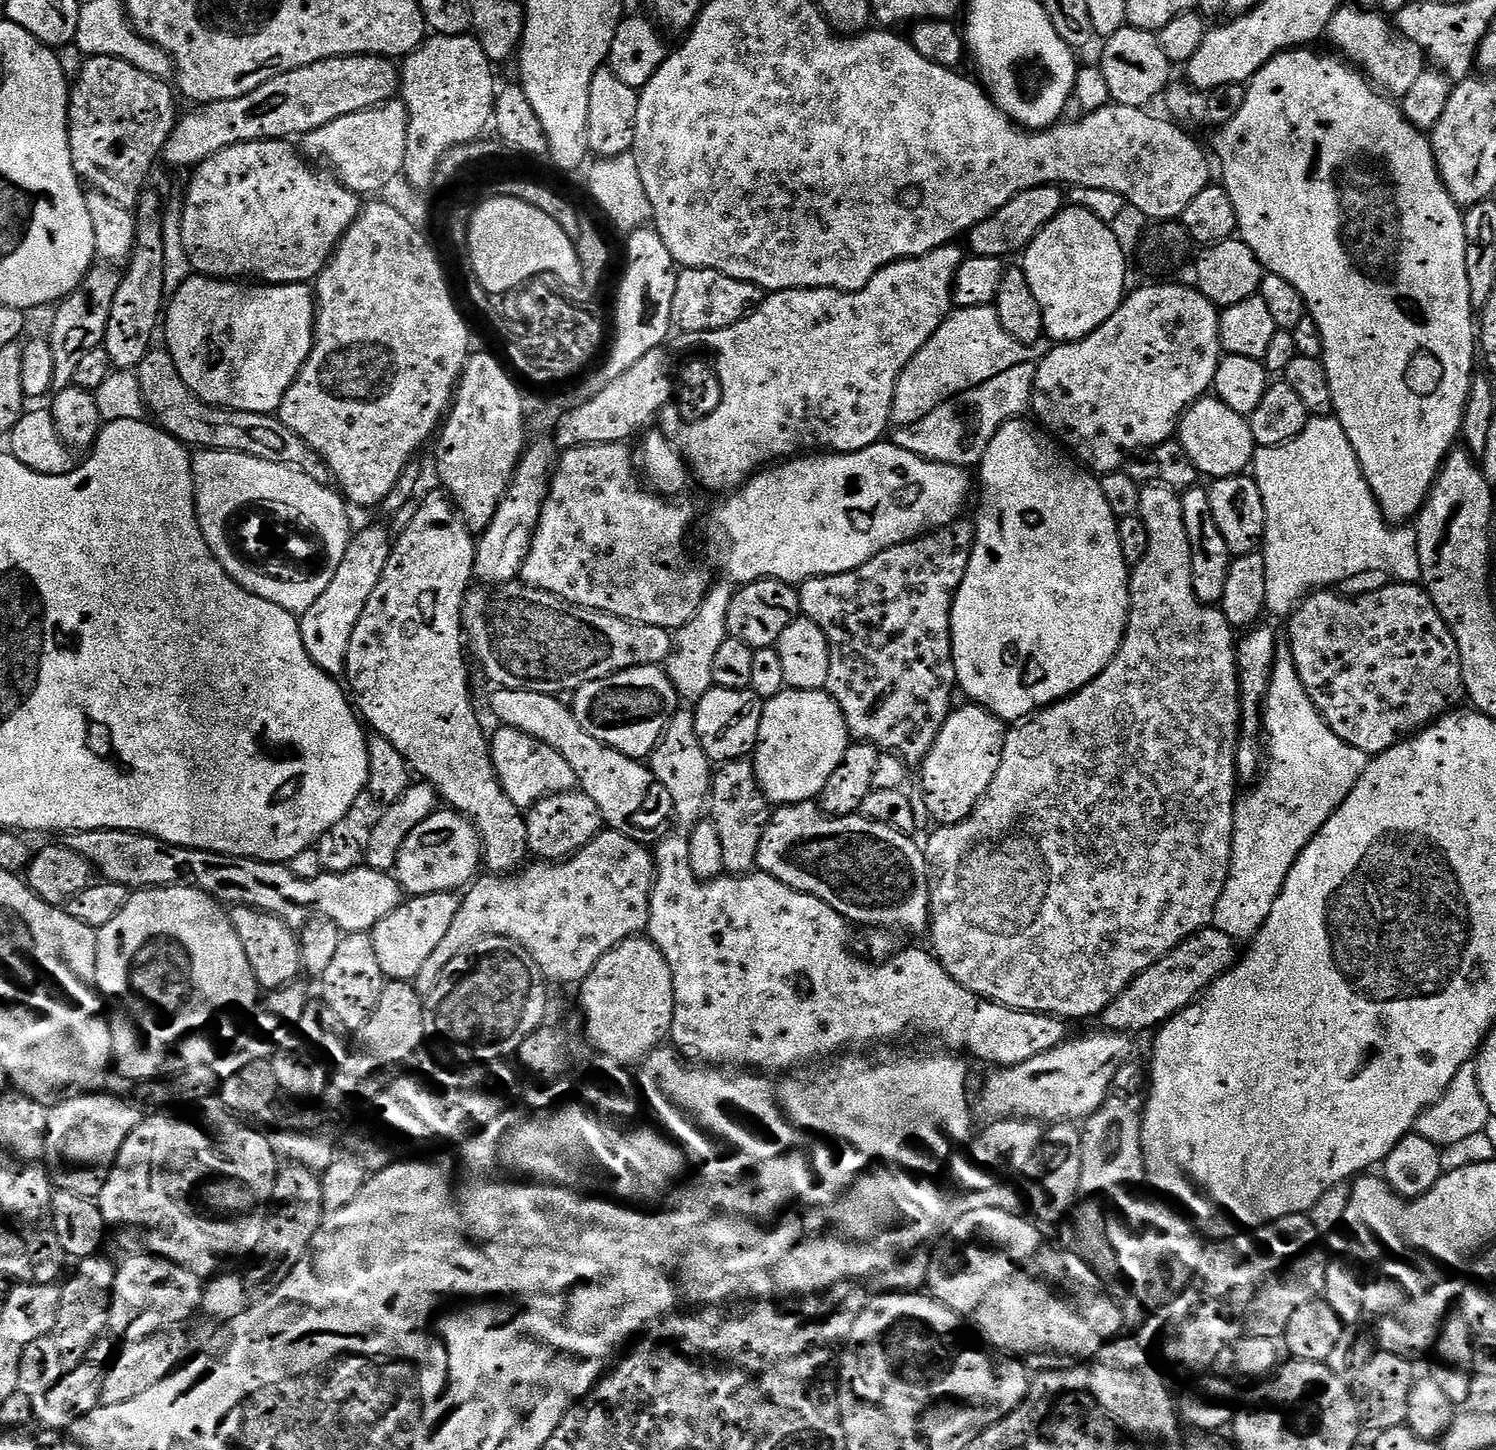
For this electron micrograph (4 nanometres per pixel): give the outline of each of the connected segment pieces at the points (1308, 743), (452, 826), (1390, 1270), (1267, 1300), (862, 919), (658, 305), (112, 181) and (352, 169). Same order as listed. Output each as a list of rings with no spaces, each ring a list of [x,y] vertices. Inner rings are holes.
[[[1284,642],[1277,643],[1276,646],[1276,665],[1272,667],[1270,690],[1264,700],[1262,736],[1266,741],[1266,759],[1254,786],[1249,787],[1245,791],[1249,792],[1245,796],[1243,793],[1236,801],[1230,874],[1226,878],[1222,898],[1218,898],[1214,906],[1211,923],[1211,927],[1222,930],[1222,934],[1230,934],[1230,938],[1237,942],[1251,941],[1266,922],[1266,918],[1270,918],[1270,909],[1280,897],[1280,891],[1294,862],[1298,862],[1302,850],[1306,850],[1318,830],[1322,830],[1322,826],[1335,814],[1338,806],[1342,806],[1350,790],[1354,790],[1370,759],[1362,750],[1342,742],[1342,738],[1338,738],[1338,734],[1330,730],[1314,702],[1310,702],[1310,694],[1306,694],[1292,661],[1292,649]]]
[[[437,810],[426,822],[414,826],[410,838],[402,842],[394,875],[405,893],[413,897],[463,889],[477,879],[479,868],[482,868],[482,845],[476,825],[459,812]]]
[[[1388,1258],[1373,1280],[1364,1285],[1364,1311],[1376,1319],[1374,1339],[1383,1351],[1416,1358],[1419,1352],[1431,1353],[1437,1345],[1440,1329],[1450,1315],[1448,1288],[1428,1280],[1424,1272],[1403,1264],[1403,1259]]]
[[[1302,1212],[1278,1218],[1263,1224],[1261,1228],[1241,1230],[1234,1236],[1216,1238],[1205,1243],[1202,1262],[1198,1262],[1194,1278],[1166,1312],[1166,1323],[1162,1328],[1162,1349],[1164,1348],[1169,1366],[1188,1376],[1199,1377],[1215,1369],[1218,1354],[1222,1354],[1230,1342],[1238,1342],[1242,1338],[1280,1340],[1290,1317],[1302,1306],[1306,1306],[1306,1302],[1314,1302],[1323,1297],[1329,1259],[1329,1253],[1311,1215]]]
[[[816,802],[785,804],[773,811],[764,827],[756,868],[794,890],[822,898],[822,902],[838,910],[838,914],[853,925],[872,924],[868,926],[878,930],[901,928],[904,932],[927,933],[932,918],[932,885],[928,883],[923,847],[912,839],[909,833],[874,822],[863,814],[828,816]]]
[[[645,226],[631,229],[628,236],[628,265],[616,292],[616,337],[604,364],[605,381],[626,374],[638,358],[650,354],[650,350],[661,347],[668,332],[673,331],[672,307],[674,306],[674,286],[678,265],[676,259],[666,250],[666,242],[656,233],[655,227]]]
[[[87,57],[82,74],[71,85],[68,97],[68,141],[76,175],[89,189],[106,194],[122,206],[135,209],[136,203],[140,201],[140,193],[145,191],[147,184],[144,183],[156,160],[158,164],[161,159],[166,142],[176,125],[176,100],[177,93],[167,79],[146,74],[146,70],[130,66],[130,62],[122,62],[122,58]]]
[[[403,99],[389,100],[378,108],[367,108],[358,114],[346,114],[346,118],[334,118],[326,126],[309,132],[303,137],[303,153],[312,160],[316,158],[324,162],[333,172],[335,179],[344,184],[351,192],[380,192],[395,176],[399,177],[404,171],[404,155],[408,145],[408,111]]]

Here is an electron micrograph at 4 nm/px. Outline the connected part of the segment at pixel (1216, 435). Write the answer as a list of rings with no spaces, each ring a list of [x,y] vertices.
[[[1212,394],[1195,400],[1185,410],[1180,419],[1178,439],[1204,478],[1241,475],[1251,465],[1258,447],[1251,423]]]

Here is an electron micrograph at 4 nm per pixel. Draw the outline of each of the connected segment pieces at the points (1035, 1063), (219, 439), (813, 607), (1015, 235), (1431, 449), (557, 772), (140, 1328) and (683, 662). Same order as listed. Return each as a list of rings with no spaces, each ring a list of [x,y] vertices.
[[[1099,1030],[1093,1036],[1069,1038],[1063,1044],[1021,1064],[997,1067],[984,1084],[984,1104],[996,1118],[1041,1118],[1082,1122],[1107,1098],[1121,1065],[1132,1054],[1131,1035]]]
[[[149,350],[142,358],[138,369],[140,392],[144,396],[144,406],[152,412],[155,423],[185,446],[209,452],[237,452],[266,462],[278,462],[282,466],[296,468],[306,473],[319,484],[328,484],[330,473],[324,459],[290,426],[280,421],[279,415],[266,412],[239,412],[233,408],[217,408],[198,398],[190,390],[188,381],[182,378],[180,369],[174,366],[174,358],[166,350]]]
[[[967,519],[955,520],[944,528],[938,528],[931,534],[917,536],[915,540],[907,540],[905,544],[890,546],[890,550],[882,550],[870,562],[850,570],[846,574],[830,574],[829,576],[812,576],[799,585],[800,611],[803,619],[814,622],[826,634],[826,642],[830,645],[830,678],[826,678],[828,695],[838,702],[842,714],[846,718],[849,737],[853,741],[874,744],[885,752],[895,752],[912,766],[923,765],[930,754],[946,718],[954,711],[952,695],[957,695],[956,667],[952,657],[952,607],[956,601],[958,590],[962,586],[962,578],[966,578],[966,566],[970,566],[972,543],[976,537],[976,529]]]
[[[1043,184],[1041,188],[1031,188],[1025,192],[1020,192],[1002,210],[990,214],[978,226],[974,226],[971,232],[967,233],[966,248],[971,255],[985,256],[986,258],[1008,258],[1011,252],[1023,253],[1025,248],[1034,242],[1034,238],[1040,231],[1056,217],[1059,212],[1063,212],[1066,207],[1066,196],[1059,187],[1054,184]]]
[[[1289,50],[1280,53],[1269,64],[1262,66],[1262,70],[1255,72],[1246,85],[1246,100],[1242,105],[1242,110],[1235,114],[1228,124],[1225,124],[1216,132],[1216,156],[1220,159],[1220,172],[1224,175],[1222,187],[1226,190],[1226,194],[1230,194],[1230,202],[1234,202],[1234,214],[1238,214],[1236,227],[1239,239],[1243,240],[1246,246],[1250,246],[1250,250],[1254,250],[1254,254],[1259,258],[1260,264],[1265,270],[1278,274],[1278,278],[1286,278],[1286,282],[1290,282],[1290,286],[1298,289],[1298,294],[1302,294],[1302,298],[1308,307],[1308,315],[1314,318],[1314,322],[1318,322],[1318,330],[1322,330],[1322,346],[1324,347],[1322,359],[1324,369],[1326,370],[1326,378],[1330,378],[1330,394],[1332,395],[1334,419],[1340,423],[1342,430],[1346,430],[1346,438],[1350,438],[1350,442],[1354,446],[1354,454],[1358,454],[1358,462],[1362,466],[1362,474],[1366,478],[1370,490],[1376,496],[1380,509],[1384,511],[1385,520],[1393,525],[1400,526],[1405,522],[1411,521],[1423,508],[1432,489],[1432,483],[1436,480],[1441,466],[1444,465],[1445,458],[1448,457],[1449,452],[1453,448],[1457,447],[1458,441],[1461,439],[1460,427],[1462,426],[1462,418],[1466,410],[1466,402],[1468,401],[1474,375],[1472,363],[1478,360],[1478,328],[1474,323],[1474,311],[1470,305],[1470,283],[1467,281],[1466,274],[1464,212],[1456,205],[1454,198],[1450,198],[1450,194],[1438,174],[1438,166],[1434,158],[1431,139],[1421,129],[1417,128],[1415,124],[1405,120],[1403,107],[1395,99],[1377,91],[1363,72],[1357,70],[1343,59],[1337,58],[1335,55],[1332,56],[1315,56],[1312,50]]]
[[[500,726],[497,729],[497,732],[490,736],[492,761],[498,774],[498,782],[502,790],[506,790],[506,798],[510,798],[514,806],[527,810],[545,796],[570,792],[577,787],[576,775],[574,770],[570,770],[570,762],[566,762],[566,758],[562,758],[558,750],[546,746],[538,738],[518,728]]]
[[[132,1254],[127,1258],[119,1261],[112,1291],[108,1327],[113,1337],[121,1336],[124,1342],[145,1340],[170,1328],[187,1325],[187,1320],[201,1311],[205,1287],[201,1277],[161,1256]]]
[[[717,581],[709,589],[704,603],[699,607],[698,614],[677,629],[674,638],[676,649],[664,663],[665,672],[685,703],[695,704],[701,700],[707,690],[714,686],[711,667],[714,664],[715,653],[723,642],[729,639],[726,615],[736,588],[731,581],[721,581]]]

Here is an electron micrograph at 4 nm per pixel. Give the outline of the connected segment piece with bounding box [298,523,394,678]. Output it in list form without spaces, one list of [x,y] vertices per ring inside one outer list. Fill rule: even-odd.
[[[382,523],[368,524],[357,531],[346,546],[346,554],[342,554],[342,562],[330,578],[330,586],[322,590],[318,602],[310,606],[310,610],[299,613],[302,642],[310,654],[310,658],[326,674],[337,678],[345,675],[346,654],[350,654],[350,637],[354,634],[354,626],[358,626],[358,618],[362,618],[362,610],[366,610],[366,602],[370,602],[370,594],[374,594],[382,570],[386,570],[386,562],[390,562],[394,537]]]

